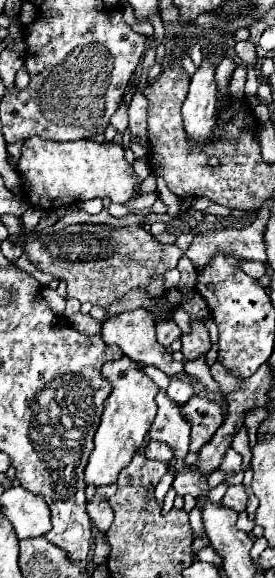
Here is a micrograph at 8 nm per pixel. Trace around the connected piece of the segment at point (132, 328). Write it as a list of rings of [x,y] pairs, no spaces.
[[[145,310],[125,312],[125,314],[117,316],[117,318],[111,318],[111,320],[103,322],[101,336],[103,336],[105,344],[115,344],[115,346],[119,346],[121,352],[123,352],[125,356],[129,356],[131,360],[141,362],[143,366],[155,366],[155,368],[163,370],[169,378],[173,378],[173,376],[183,376],[183,374],[185,374],[183,362],[171,360],[171,354],[157,342],[157,338],[155,338],[155,324],[153,324],[149,312],[145,312]]]

